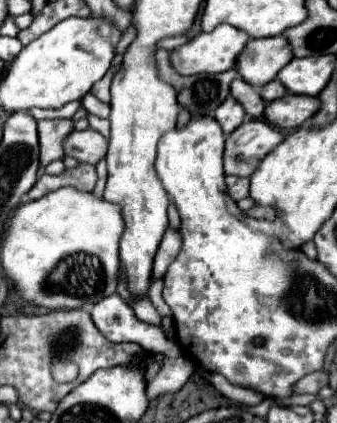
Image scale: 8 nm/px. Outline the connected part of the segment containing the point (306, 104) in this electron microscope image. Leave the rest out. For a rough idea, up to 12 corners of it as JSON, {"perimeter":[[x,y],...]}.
{"perimeter":[[287,94],[265,116],[277,128],[299,128],[321,108],[319,98]]}

